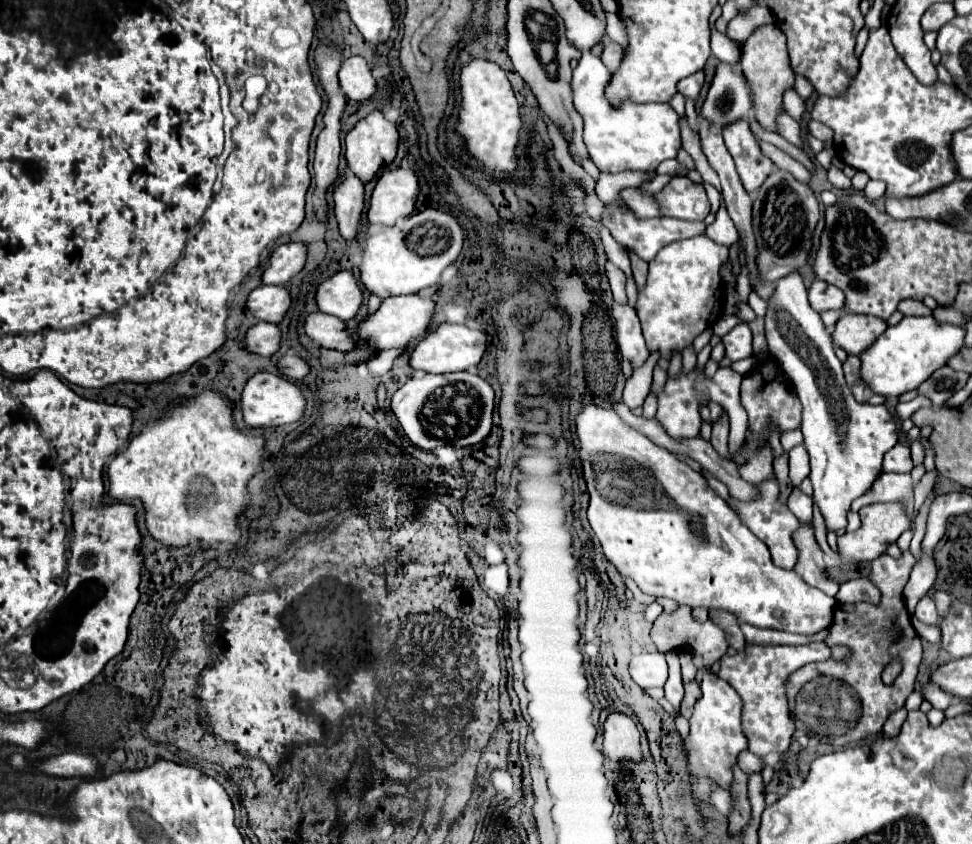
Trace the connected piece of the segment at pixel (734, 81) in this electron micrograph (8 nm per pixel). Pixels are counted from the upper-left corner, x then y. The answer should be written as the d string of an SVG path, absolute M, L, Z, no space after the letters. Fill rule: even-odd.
M719 64L701 114L717 126L725 126L731 120L745 118L751 112L751 106L749 86L743 72L737 66Z

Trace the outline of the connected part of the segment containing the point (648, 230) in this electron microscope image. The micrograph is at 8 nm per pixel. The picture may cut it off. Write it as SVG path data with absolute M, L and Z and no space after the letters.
M609 204L609 212L603 218L603 226L607 226L613 234L613 238L623 244L625 248L633 248L639 258L643 260L653 260L653 256L667 244L683 238L693 238L699 236L705 230L703 222L685 222L677 218L647 218L647 220L637 220L633 212L621 212L617 204Z

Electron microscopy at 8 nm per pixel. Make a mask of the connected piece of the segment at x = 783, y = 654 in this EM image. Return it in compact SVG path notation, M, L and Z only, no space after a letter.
M813 642L805 646L757 646L749 644L745 654L733 654L721 658L721 670L719 676L727 680L737 694L743 698L745 716L743 716L743 728L747 732L747 748L757 754L765 756L769 752L785 752L789 748L789 740L795 732L793 720L789 716L787 696L785 696L785 676L793 672L795 668L801 668L801 664L827 660L831 656L829 646L823 642Z

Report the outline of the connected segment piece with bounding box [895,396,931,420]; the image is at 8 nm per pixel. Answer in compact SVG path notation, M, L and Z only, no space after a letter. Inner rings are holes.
M917 396L917 398L911 400L911 402L897 402L897 406L895 406L895 416L897 416L899 420L907 420L907 418L915 412L915 408L919 408L919 406L931 406L931 402L929 402L927 398L923 398L923 396Z

